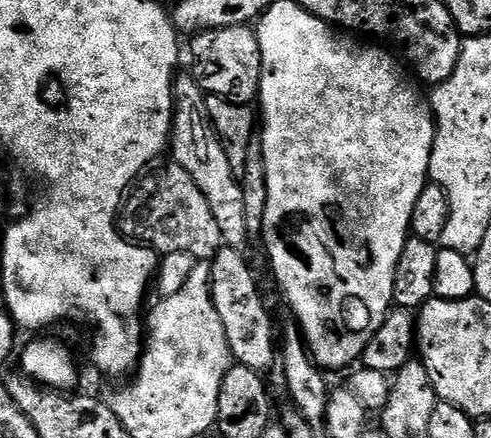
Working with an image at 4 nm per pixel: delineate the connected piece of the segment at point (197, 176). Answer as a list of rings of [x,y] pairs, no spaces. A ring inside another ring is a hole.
[[[190,74],[177,75],[172,86],[174,111],[172,113],[172,138],[170,156],[175,163],[202,190],[206,202],[210,202],[210,210],[214,210],[214,218],[218,218],[218,228],[225,245],[243,249],[243,244],[250,240],[246,226],[246,202],[242,202],[240,182],[230,166],[230,158],[226,158],[226,150],[222,150],[222,142],[216,137],[212,123],[206,110],[206,94],[198,86],[198,82]]]

